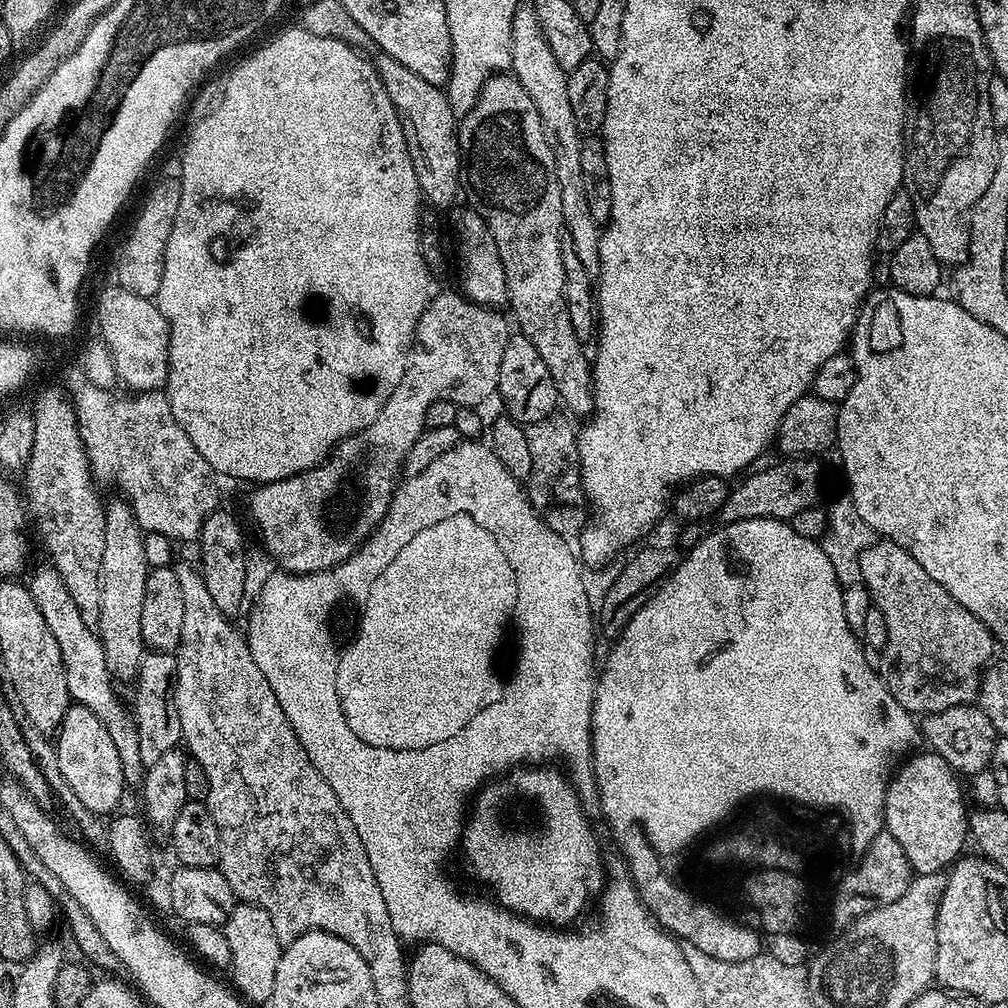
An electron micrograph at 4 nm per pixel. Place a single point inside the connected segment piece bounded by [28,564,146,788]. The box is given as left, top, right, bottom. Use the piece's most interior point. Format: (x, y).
(89, 682)

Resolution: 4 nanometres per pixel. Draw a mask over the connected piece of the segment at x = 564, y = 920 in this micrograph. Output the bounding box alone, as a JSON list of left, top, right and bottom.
[462,766,604,926]

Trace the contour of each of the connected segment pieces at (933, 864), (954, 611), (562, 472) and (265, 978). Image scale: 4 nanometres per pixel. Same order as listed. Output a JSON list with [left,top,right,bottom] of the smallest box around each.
[[884,751,970,876],[860,539,994,714],[526,415,584,510],[222,902,282,1005]]

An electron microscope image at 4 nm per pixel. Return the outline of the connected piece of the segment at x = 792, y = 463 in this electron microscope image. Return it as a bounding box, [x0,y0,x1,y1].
[718,458,820,524]

